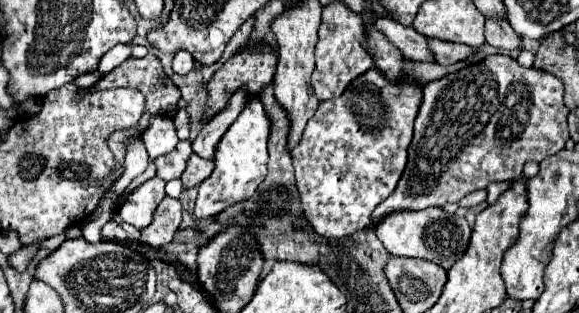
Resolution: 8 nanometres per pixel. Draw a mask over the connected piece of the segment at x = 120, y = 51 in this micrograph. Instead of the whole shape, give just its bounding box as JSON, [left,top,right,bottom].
[99,45,131,75]

